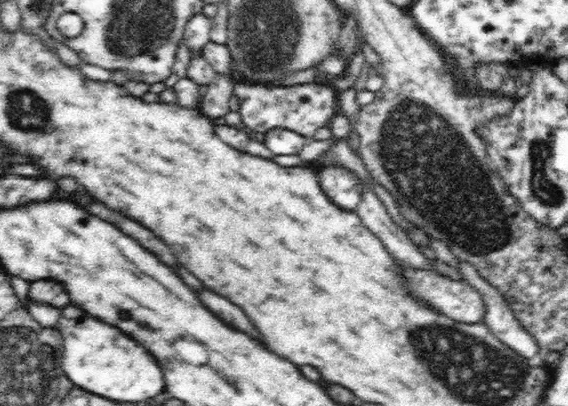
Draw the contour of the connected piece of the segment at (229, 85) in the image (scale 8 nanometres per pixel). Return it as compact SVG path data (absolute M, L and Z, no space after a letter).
M216 74L207 91L200 98L199 111L210 119L225 116L229 110L229 97L234 94L235 78Z

